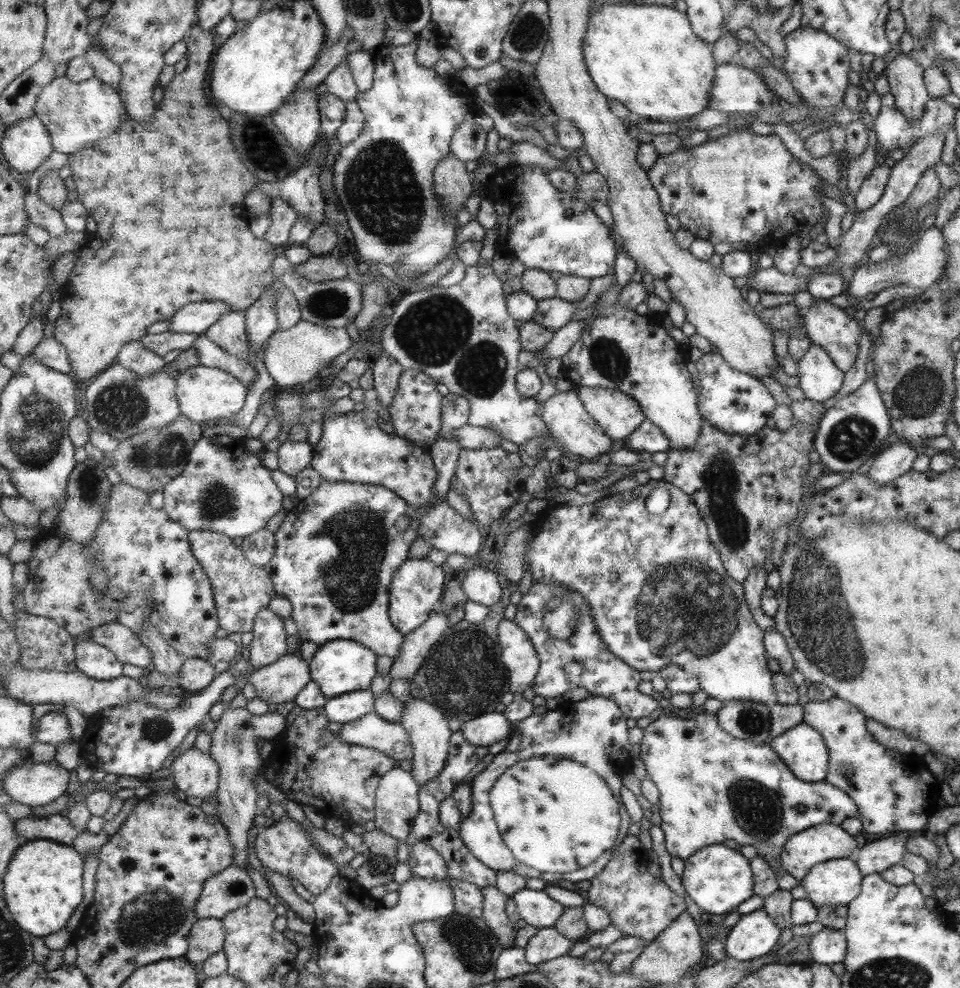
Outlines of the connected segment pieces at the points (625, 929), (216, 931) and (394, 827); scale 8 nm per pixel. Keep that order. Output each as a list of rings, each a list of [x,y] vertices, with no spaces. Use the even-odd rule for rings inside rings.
[[[629,835],[621,840],[612,851],[610,863],[592,881],[585,895],[588,903],[605,908],[610,913],[612,924],[624,936],[650,942],[666,931],[682,915],[686,906],[684,900],[671,892],[660,877],[649,874],[647,855],[646,842],[640,835]]]
[[[199,919],[190,935],[190,951],[186,959],[194,964],[204,963],[224,951],[227,930],[223,919]]]
[[[398,766],[392,768],[386,775],[383,775],[380,785],[378,786],[376,817],[374,820],[375,826],[377,829],[399,840],[399,846],[397,846],[397,860],[399,860],[400,864],[405,863],[409,857],[410,850],[406,844],[406,840],[413,830],[417,815],[421,812],[420,791],[421,786],[415,780],[414,774]]]

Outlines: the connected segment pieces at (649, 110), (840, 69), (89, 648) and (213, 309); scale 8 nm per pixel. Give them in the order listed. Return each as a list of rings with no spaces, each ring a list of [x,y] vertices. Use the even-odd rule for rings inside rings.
[[[603,3],[590,12],[586,34],[586,63],[598,89],[615,100],[623,101],[643,121],[681,122],[709,108],[715,76],[715,62],[706,42],[689,28],[683,12],[663,5]]]
[[[801,26],[787,34],[783,42],[785,57],[782,60],[786,77],[802,104],[812,107],[839,106],[847,88],[849,74],[846,46],[825,31]]]
[[[91,638],[76,645],[78,670],[91,679],[109,681],[124,676],[124,664],[111,649],[97,644]]]
[[[221,301],[195,302],[184,306],[163,326],[173,332],[191,333],[196,335],[206,334],[224,314],[230,312],[230,306]]]

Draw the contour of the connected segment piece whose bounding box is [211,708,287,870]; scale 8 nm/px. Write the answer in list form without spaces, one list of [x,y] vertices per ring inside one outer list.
[[[245,708],[225,709],[212,733],[213,746],[211,755],[220,766],[220,787],[213,802],[219,812],[219,818],[229,831],[235,848],[235,865],[237,868],[250,869],[247,862],[249,854],[249,831],[255,827],[257,816],[258,786],[256,778],[263,775],[263,763],[257,754],[257,738],[280,738],[286,730],[287,717],[265,713],[253,715]]]

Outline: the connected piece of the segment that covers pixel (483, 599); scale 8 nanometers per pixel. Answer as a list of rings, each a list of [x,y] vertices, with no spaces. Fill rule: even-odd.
[[[475,566],[467,572],[462,587],[473,602],[492,607],[503,596],[504,583],[501,575],[490,568]]]

